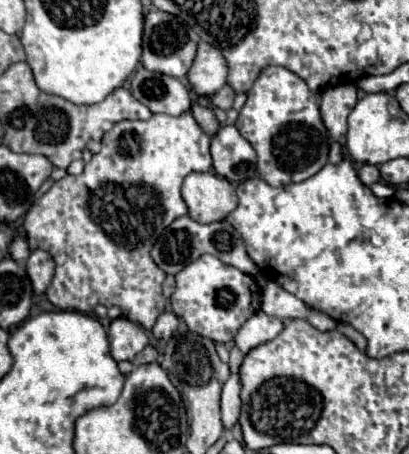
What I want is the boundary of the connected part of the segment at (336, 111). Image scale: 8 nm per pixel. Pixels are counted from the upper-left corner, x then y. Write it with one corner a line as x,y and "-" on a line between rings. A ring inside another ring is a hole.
338,84
322,92
320,114
332,138
340,138
342,134
346,134
348,130
346,120
356,102
358,98
354,84

